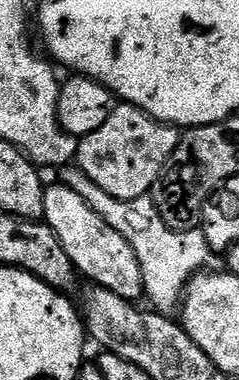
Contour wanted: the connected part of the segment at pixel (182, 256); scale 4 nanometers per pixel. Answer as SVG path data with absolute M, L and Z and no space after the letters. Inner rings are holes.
M78 166L61 167L58 172L59 183L65 184L74 194L79 194L82 202L94 210L94 214L102 217L106 223L118 230L126 242L130 242L130 250L134 250L134 258L138 258L138 266L142 266L142 282L144 296L151 307L161 314L172 314L179 309L184 289L188 287L193 276L203 273L214 259L214 253L208 247L203 231L179 232L170 226L158 214L151 195L133 200L114 198L106 194Z

